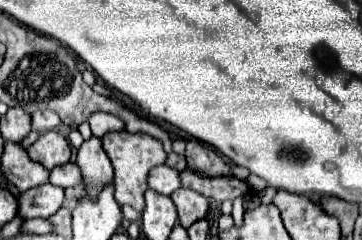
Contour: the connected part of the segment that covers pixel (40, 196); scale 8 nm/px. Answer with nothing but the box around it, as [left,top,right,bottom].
[17,184,63,218]

